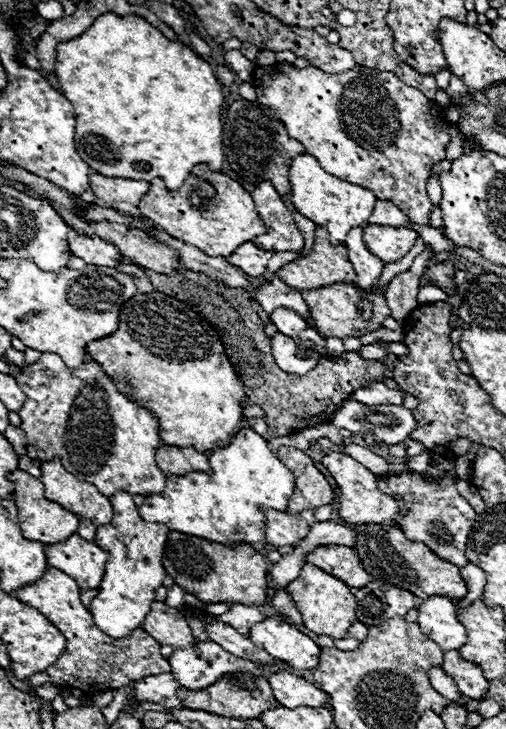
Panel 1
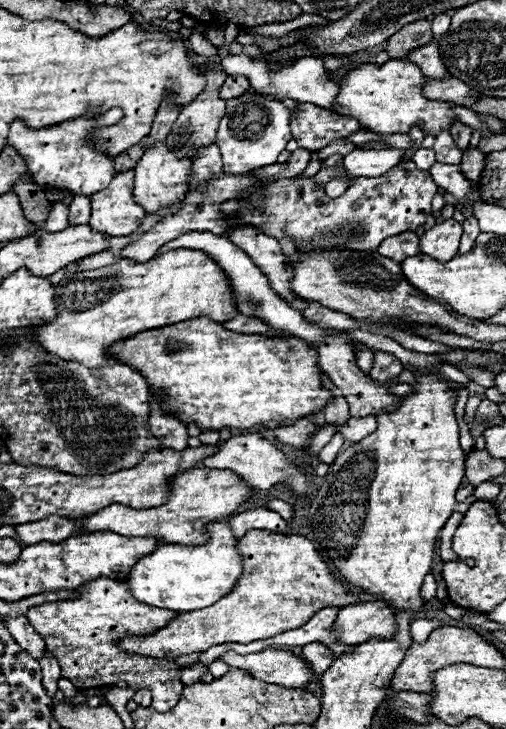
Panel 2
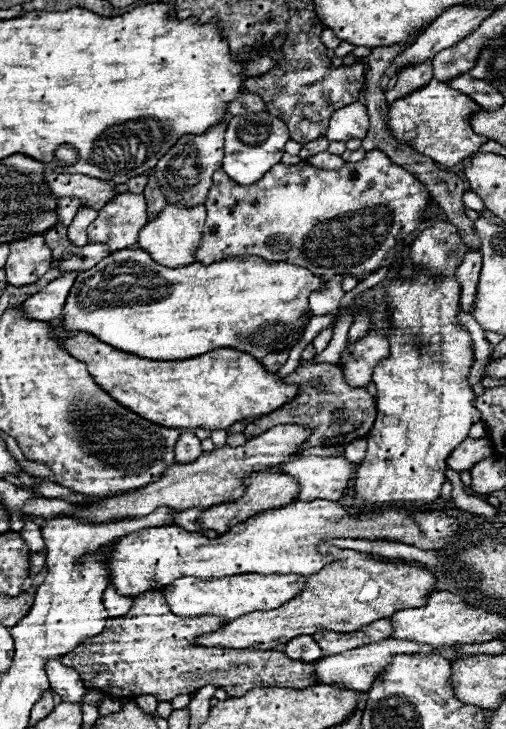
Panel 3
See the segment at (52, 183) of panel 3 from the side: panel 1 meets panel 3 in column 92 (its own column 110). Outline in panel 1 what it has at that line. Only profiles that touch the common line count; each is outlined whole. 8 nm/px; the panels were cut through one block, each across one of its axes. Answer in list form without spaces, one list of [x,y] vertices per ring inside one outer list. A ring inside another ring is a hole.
[[[92,172],[90,186],[96,196],[94,204],[100,204],[102,208],[118,210],[118,212],[134,216],[134,218],[144,218],[138,210],[138,202],[150,188],[150,184],[146,180],[106,178],[106,176]]]

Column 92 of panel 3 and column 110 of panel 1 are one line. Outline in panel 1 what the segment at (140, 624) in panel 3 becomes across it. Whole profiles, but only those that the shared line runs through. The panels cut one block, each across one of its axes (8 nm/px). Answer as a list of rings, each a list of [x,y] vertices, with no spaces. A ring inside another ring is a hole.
[[[48,568],[38,582],[16,590],[14,596],[44,614],[66,636],[68,642],[66,652],[60,656],[60,660],[56,660],[56,664],[28,678],[32,688],[44,682],[52,682],[56,686],[72,686],[82,692],[96,694],[102,690],[116,690],[128,686],[146,676],[170,672],[170,662],[160,654],[160,644],[142,628],[132,630],[126,638],[112,638],[104,634],[94,624],[90,610],[82,604],[76,580],[56,568]]]

